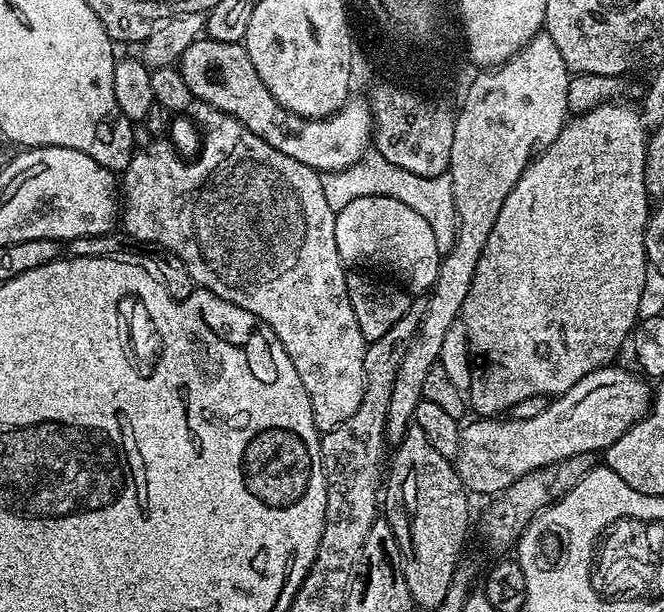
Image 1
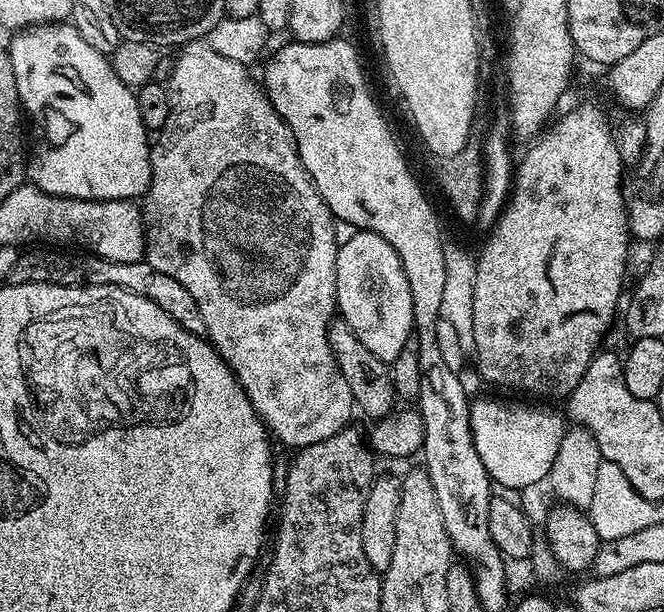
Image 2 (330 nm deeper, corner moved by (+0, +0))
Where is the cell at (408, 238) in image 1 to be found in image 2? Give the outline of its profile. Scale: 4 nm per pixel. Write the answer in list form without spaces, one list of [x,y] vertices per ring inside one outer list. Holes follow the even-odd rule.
[[[356,230],[348,241],[341,243],[336,249],[336,307],[339,315],[350,326],[354,334],[358,334],[362,346],[386,362],[398,358],[402,346],[413,335],[412,315],[414,306],[410,302],[410,282],[406,282],[406,270],[390,242],[377,232]]]

